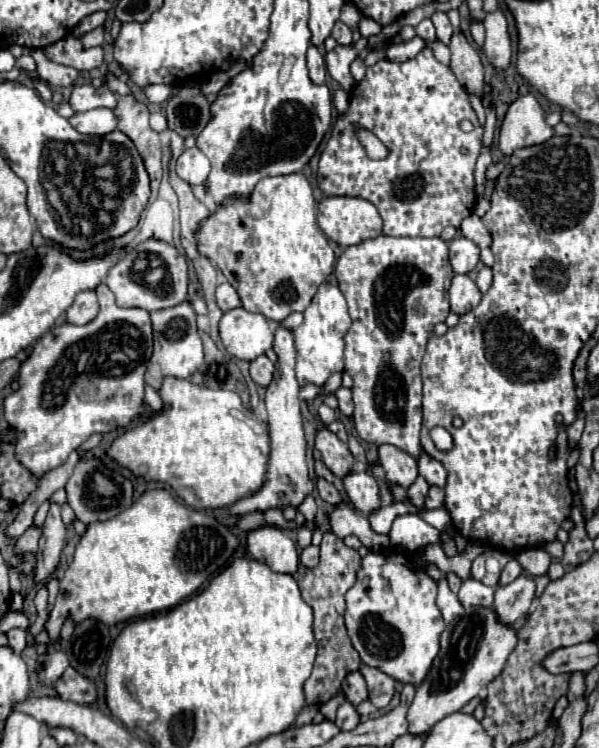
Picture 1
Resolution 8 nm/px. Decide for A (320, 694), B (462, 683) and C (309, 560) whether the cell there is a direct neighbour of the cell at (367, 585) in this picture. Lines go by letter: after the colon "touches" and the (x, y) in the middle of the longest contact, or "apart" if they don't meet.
A: touches (345, 611)
B: touches (440, 634)
C: apart

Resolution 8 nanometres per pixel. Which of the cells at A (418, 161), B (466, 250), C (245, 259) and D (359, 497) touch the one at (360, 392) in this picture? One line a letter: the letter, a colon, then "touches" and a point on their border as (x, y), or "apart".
A: touches (410, 236)
B: touches (449, 259)
C: touches (335, 264)
D: apart

